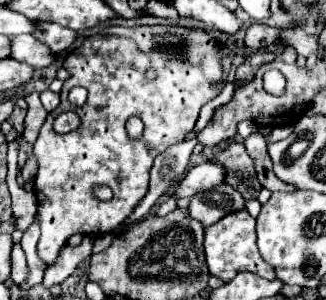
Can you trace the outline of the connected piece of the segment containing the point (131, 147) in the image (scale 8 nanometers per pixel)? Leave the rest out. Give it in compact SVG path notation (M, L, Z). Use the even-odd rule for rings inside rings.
M139 26L135 28L131 38L117 38L117 36L91 36L83 42L83 46L69 54L65 60L65 68L71 72L71 78L65 80L63 90L61 90L61 104L49 112L45 124L41 126L39 138L33 144L35 146L35 156L37 156L37 176L35 176L35 196L39 202L39 226L41 226L41 238L37 244L37 252L43 258L43 262L53 264L59 250L65 246L67 238L73 234L89 234L89 236L103 236L111 230L115 230L117 226L121 226L121 222L133 212L135 204L139 204L139 200L147 194L147 176L151 170L151 164L155 160L155 152L163 152L167 150L171 144L183 142L185 136L193 130L197 118L199 118L199 110L213 100L221 90L223 90L223 80L221 80L221 46L217 42L213 42L209 32L201 32L201 30L191 30L191 32L179 32L175 36L161 36L161 38L169 38L169 40L179 40L177 44L171 46L163 46L159 52L161 54L153 54L149 52L149 40L143 36L143 28ZM147 68L155 68L157 70L157 78L155 80L147 80L145 78L145 70ZM75 86L83 86L87 88L89 96L87 102L77 108L67 100L67 94L71 88ZM65 110L73 110L79 114L81 118L81 126L69 134L57 134L53 130L53 120L55 116L59 116ZM131 116L139 116L145 124L141 138L129 138L127 130L125 130L125 122ZM147 144L153 146L153 150L147 150ZM97 184L105 184L113 190L113 198L109 202L99 202L93 196L93 186Z

